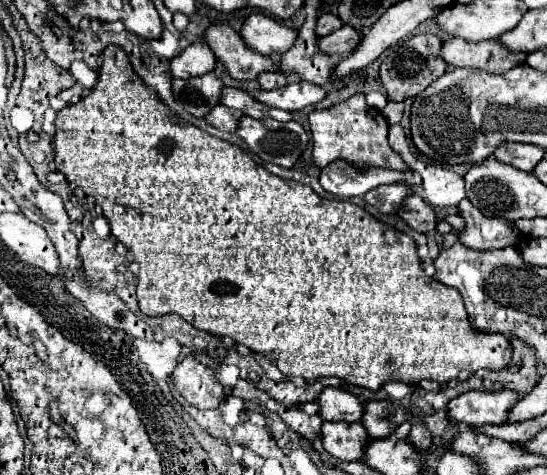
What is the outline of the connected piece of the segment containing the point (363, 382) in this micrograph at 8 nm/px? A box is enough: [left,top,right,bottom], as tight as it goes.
[53,45,511,391]

